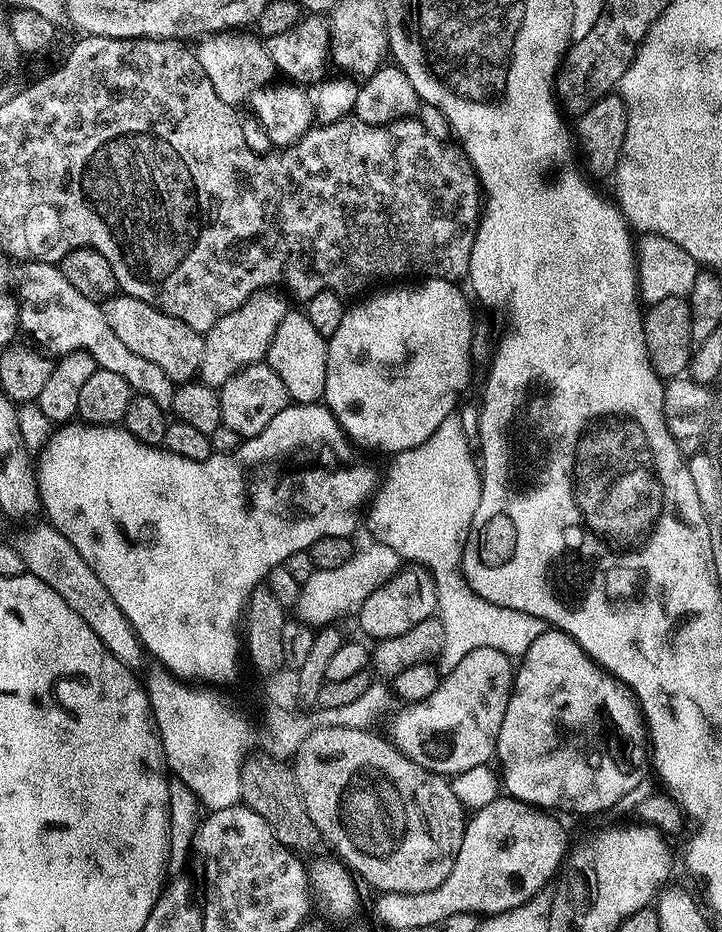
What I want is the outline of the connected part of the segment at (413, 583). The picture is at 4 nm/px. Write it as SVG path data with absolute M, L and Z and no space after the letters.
M404 566L396 571L386 583L366 602L362 602L358 619L360 628L368 636L373 636L373 641L379 642L386 638L394 638L398 634L406 634L406 630L414 630L418 622L433 619L436 611L436 583L427 568L421 566Z

